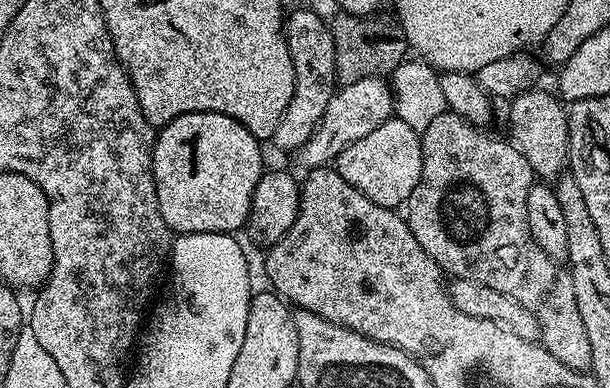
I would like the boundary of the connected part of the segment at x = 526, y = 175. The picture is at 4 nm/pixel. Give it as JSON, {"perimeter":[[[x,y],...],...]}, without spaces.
{"perimeter":[[[451,111],[440,114],[438,119],[422,132],[420,139],[422,159],[424,160],[422,175],[418,179],[418,187],[414,187],[410,199],[406,202],[406,210],[408,209],[406,220],[410,231],[414,231],[414,239],[418,239],[418,243],[422,243],[422,251],[426,251],[426,255],[430,255],[430,259],[434,259],[434,263],[438,263],[449,278],[470,279],[474,283],[494,287],[494,291],[502,291],[502,295],[510,295],[514,299],[518,299],[518,303],[522,303],[522,307],[526,307],[534,315],[534,319],[538,319],[539,344],[543,345],[546,351],[550,351],[550,355],[554,355],[554,359],[558,359],[558,363],[566,363],[566,367],[571,369],[591,370],[590,339],[586,339],[586,326],[582,324],[582,314],[578,312],[578,299],[574,299],[572,276],[568,274],[567,268],[561,262],[550,259],[546,255],[546,251],[542,251],[542,247],[538,247],[538,243],[534,243],[534,235],[530,235],[530,223],[526,223],[526,195],[534,184],[534,174],[530,163],[526,163],[526,155],[522,155],[522,151],[518,151],[507,136],[499,137],[496,133],[487,132],[490,132],[487,128],[473,125],[466,118],[460,118],[458,114]]]}

